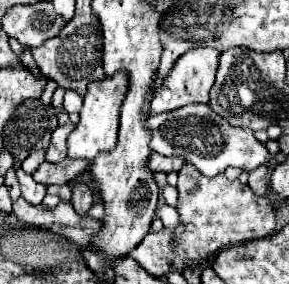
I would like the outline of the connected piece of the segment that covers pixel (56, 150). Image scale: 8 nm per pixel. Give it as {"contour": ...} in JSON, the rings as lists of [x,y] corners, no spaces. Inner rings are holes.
{"contour":[[[69,122],[67,126],[59,126],[55,132],[53,132],[53,136],[51,136],[51,144],[49,144],[49,148],[47,148],[47,152],[45,152],[45,160],[47,162],[61,162],[61,160],[65,160],[67,158],[67,136],[73,132],[73,124]]]}

